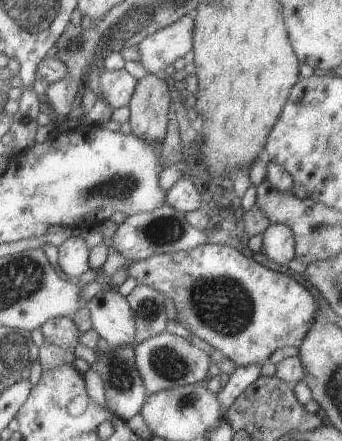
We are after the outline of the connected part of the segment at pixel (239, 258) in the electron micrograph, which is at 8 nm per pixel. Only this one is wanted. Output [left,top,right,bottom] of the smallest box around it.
[127,242,318,367]

